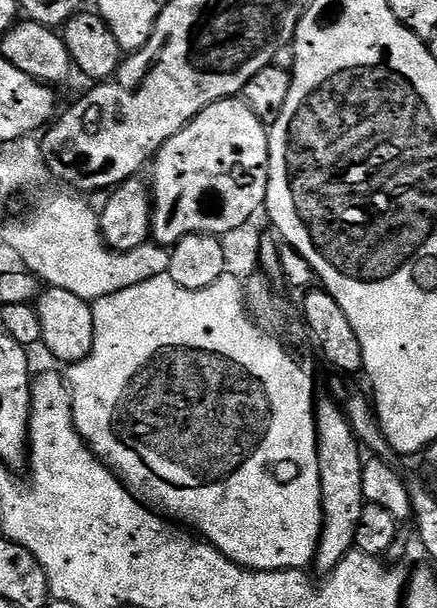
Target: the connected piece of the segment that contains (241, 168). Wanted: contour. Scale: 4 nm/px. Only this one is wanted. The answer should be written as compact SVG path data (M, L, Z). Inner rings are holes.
M239 96L227 97L224 101L214 103L206 107L188 122L188 126L178 135L174 135L170 140L164 142L164 146L157 151L154 160L151 162L152 181L150 179L151 207L152 207L152 227L151 240L158 245L165 247L175 247L184 237L192 234L221 235L234 231L246 224L254 215L254 211L266 205L268 199L268 129L263 125L261 114L255 112L244 99Z

